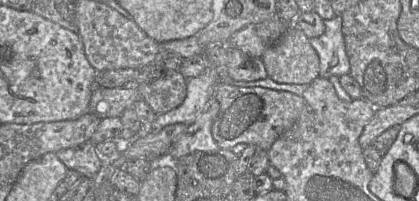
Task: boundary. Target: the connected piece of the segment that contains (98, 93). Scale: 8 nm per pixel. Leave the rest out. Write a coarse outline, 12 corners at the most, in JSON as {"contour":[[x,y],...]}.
{"contour":[[138,86],[96,87],[89,113],[120,117],[139,99]]}

